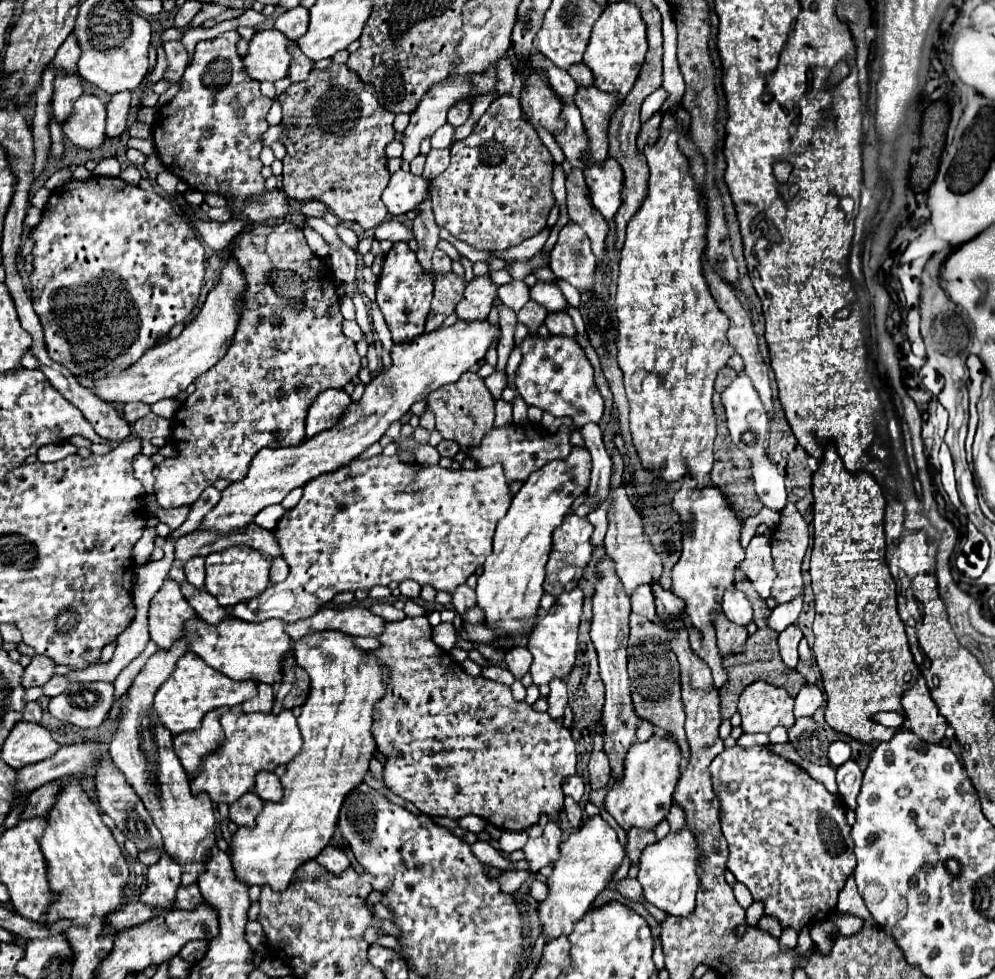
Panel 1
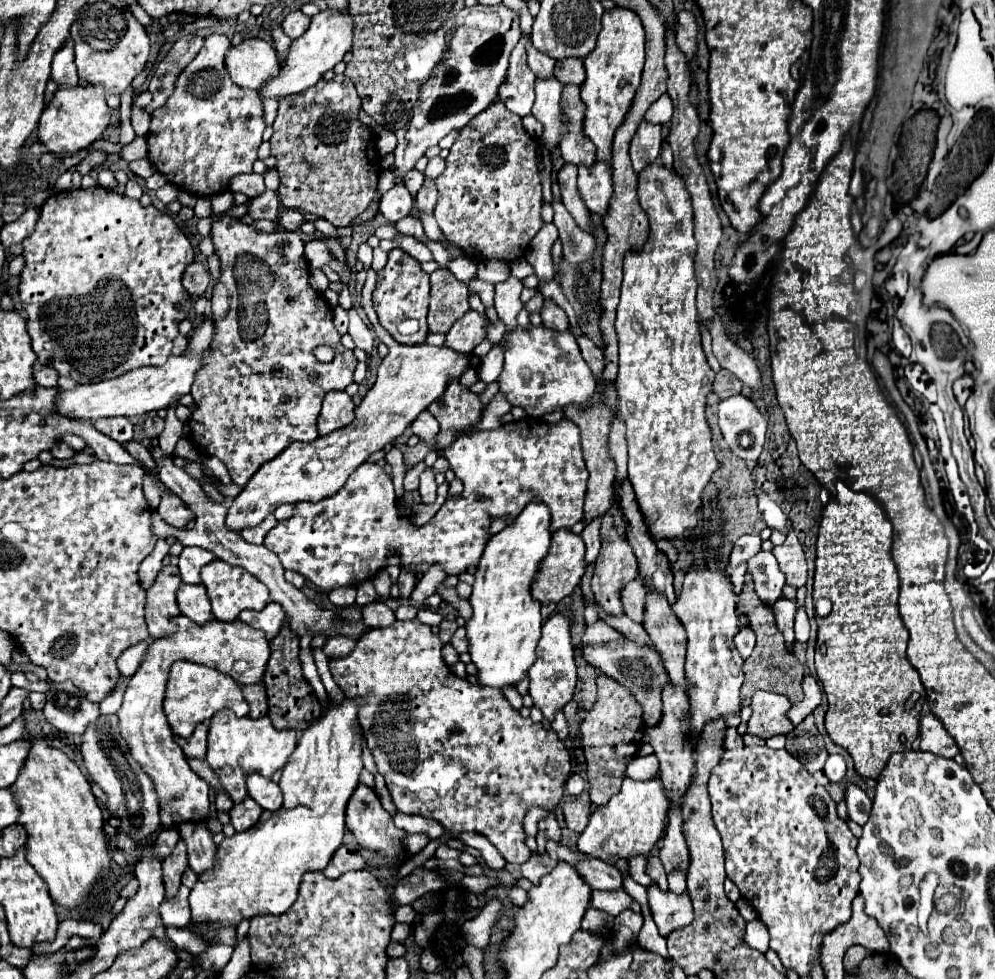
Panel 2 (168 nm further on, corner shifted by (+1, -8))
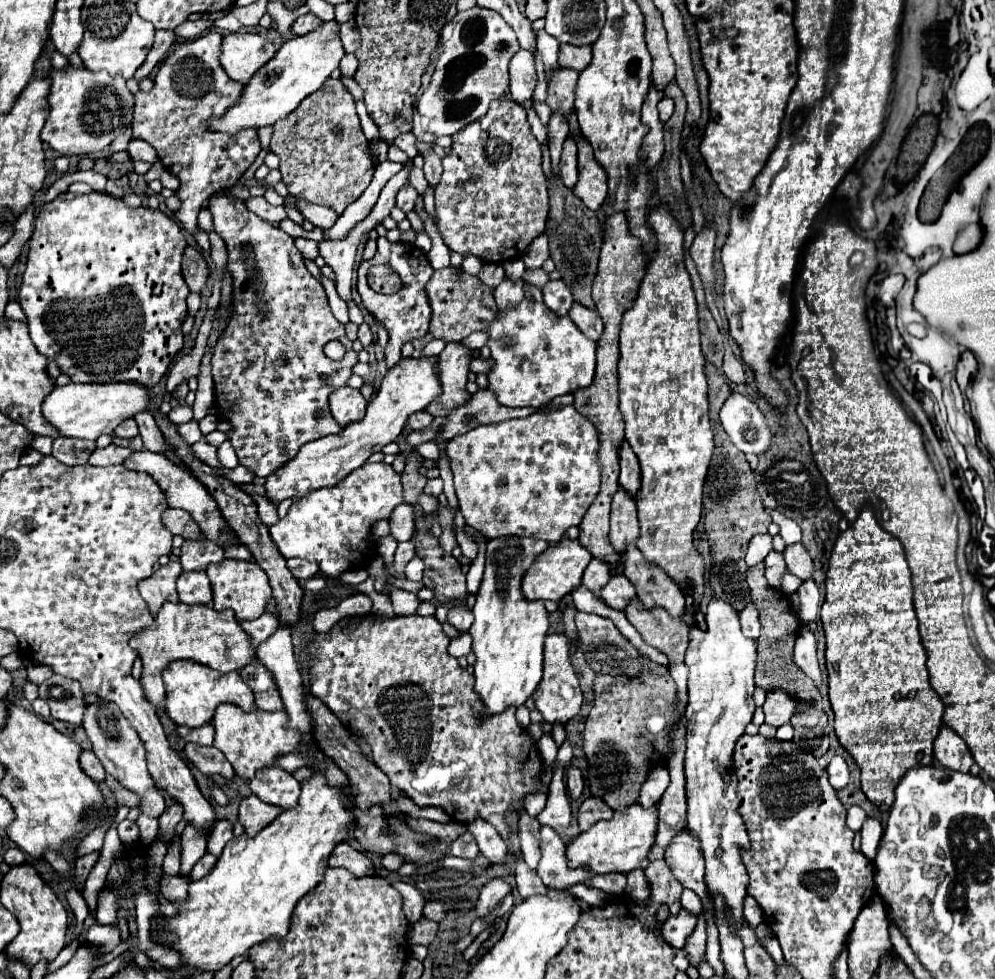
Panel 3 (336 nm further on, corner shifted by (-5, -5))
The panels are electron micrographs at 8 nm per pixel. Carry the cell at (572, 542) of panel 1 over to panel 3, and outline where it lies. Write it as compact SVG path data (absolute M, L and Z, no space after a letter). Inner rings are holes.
M563 538L557 546L549 546L545 552L541 552L535 560L535 564L525 572L523 576L523 596L527 600L553 600L559 602L565 594L569 594L577 584L581 584L583 570L591 562L589 552L579 544L579 540Z

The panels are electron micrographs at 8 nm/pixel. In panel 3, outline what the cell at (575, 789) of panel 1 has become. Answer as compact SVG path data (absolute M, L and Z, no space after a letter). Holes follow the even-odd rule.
M575 766L567 768L567 788L569 788L571 798L579 798L583 792L583 776L581 776L579 768L575 768Z

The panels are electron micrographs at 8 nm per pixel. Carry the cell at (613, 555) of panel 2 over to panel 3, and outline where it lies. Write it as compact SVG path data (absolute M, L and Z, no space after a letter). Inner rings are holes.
M619 488L613 496L613 502L611 502L611 532L609 532L609 538L611 538L611 544L613 548L619 552L619 556L623 554L621 550L627 546L627 544L635 544L637 542L637 536L639 536L639 520L637 520L637 508L635 508L635 500L631 494L627 494L623 488Z

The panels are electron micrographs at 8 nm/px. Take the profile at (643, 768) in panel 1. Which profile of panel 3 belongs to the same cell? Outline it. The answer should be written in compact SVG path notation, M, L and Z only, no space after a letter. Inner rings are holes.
M641 804L629 806L625 812L615 812L613 820L597 822L587 832L575 836L567 842L567 862L569 868L589 868L593 874L607 874L607 872L631 872L635 868L645 868L649 864L647 852L655 842L657 830L657 810L645 810Z

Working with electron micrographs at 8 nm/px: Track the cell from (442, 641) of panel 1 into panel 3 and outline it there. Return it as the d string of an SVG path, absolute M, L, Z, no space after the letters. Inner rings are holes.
M455 606L455 608L449 608L447 622L449 622L451 626L455 626L459 632L467 632L469 626L473 624L473 612L471 612L467 606Z

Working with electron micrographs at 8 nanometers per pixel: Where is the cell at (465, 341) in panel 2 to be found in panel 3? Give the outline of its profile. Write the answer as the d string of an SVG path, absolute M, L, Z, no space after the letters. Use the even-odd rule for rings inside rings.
M447 344L437 360L441 394L425 408L431 416L447 416L457 406L463 406L471 394L465 390L469 374L471 350L461 344Z

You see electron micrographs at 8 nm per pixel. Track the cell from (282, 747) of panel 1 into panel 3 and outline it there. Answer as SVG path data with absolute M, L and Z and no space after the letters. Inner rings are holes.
M219 704L213 714L213 728L215 746L225 754L235 774L243 780L251 780L259 768L273 766L277 762L277 756L293 752L299 746L299 734L287 728L287 716L283 710L243 712L239 706Z

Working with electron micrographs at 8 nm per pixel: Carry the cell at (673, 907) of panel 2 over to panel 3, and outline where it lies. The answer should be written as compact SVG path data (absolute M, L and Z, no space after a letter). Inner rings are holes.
M681 910L677 916L669 916L663 924L663 938L677 950L683 950L685 948L685 942L687 938L693 934L695 930L695 924L697 924L697 918L695 916L689 916L689 912Z

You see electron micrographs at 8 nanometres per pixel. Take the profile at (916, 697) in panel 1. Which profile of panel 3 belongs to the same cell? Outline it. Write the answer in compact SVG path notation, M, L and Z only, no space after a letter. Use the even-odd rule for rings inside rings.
M947 726L941 728L937 740L935 740L935 758L941 768L957 770L957 772L971 772L973 756L969 748L963 744L963 740Z

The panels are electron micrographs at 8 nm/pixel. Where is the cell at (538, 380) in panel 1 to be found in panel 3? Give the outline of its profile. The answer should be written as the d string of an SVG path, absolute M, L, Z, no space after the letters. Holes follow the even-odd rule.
M525 298L515 308L497 312L485 332L489 332L487 346L493 360L489 390L495 392L503 406L539 408L555 396L573 394L593 382L595 342L587 338L569 316L557 316L543 302Z

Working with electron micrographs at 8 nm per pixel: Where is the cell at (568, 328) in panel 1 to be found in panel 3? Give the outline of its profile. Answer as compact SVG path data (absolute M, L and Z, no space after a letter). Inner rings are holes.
M549 280L543 286L543 300L553 312L557 312L557 316L567 316L573 304L573 296L563 280Z

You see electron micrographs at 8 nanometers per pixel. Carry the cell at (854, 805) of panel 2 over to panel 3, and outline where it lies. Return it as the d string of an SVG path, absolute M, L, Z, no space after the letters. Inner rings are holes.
M867 818L865 824L863 824L863 828L861 828L861 852L869 860L875 860L875 856L877 856L881 834L883 834L883 828L881 828L879 820Z

